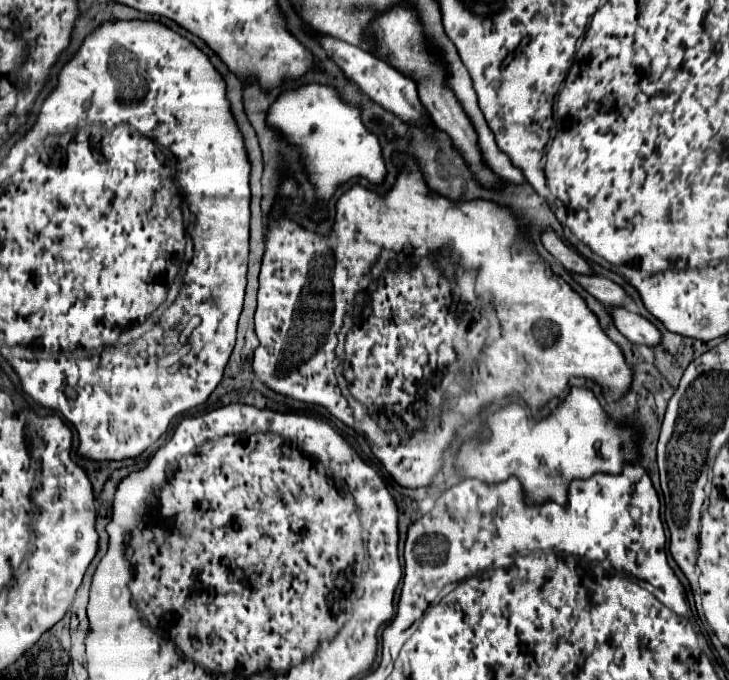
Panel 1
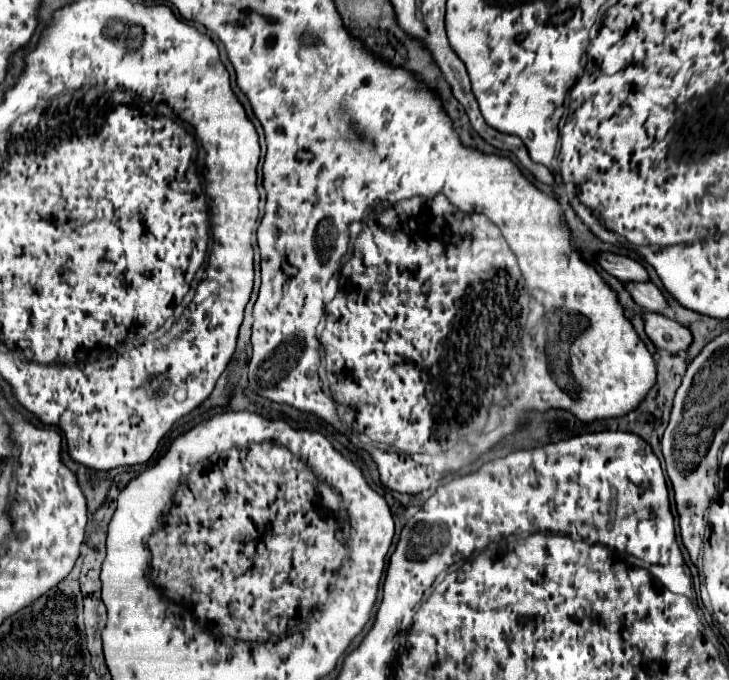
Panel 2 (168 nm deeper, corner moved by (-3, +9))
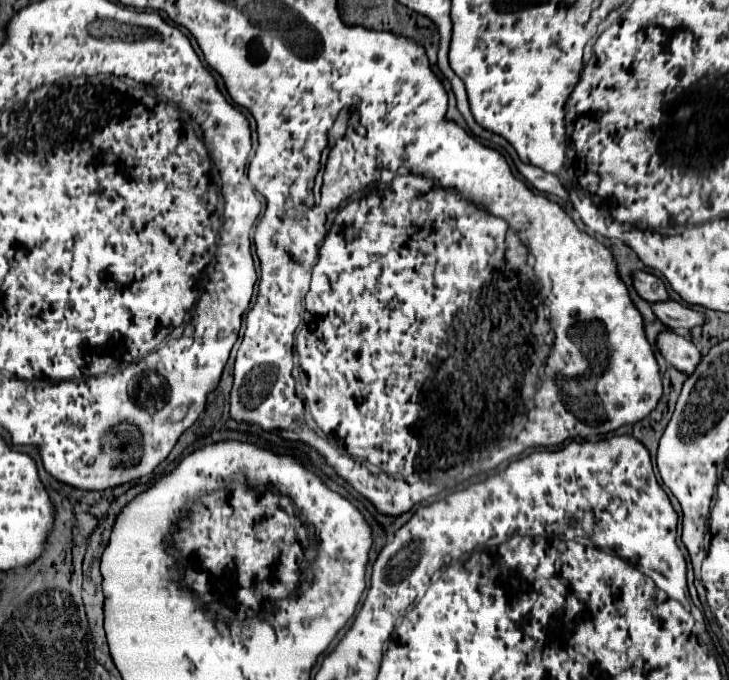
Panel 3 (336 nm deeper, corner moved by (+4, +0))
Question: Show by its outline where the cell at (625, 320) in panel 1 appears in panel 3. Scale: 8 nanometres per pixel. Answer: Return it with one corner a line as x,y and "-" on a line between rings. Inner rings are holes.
663,329
657,335
657,349
661,351
667,363
671,363
675,369
683,373
693,373
693,369
699,365
701,359
701,353
691,339
679,337
669,329

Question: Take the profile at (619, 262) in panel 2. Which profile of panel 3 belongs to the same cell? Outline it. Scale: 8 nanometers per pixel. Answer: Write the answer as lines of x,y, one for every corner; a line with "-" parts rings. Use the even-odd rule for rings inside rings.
633,271
631,279
633,279
633,289
645,301
655,303
655,301
661,301
661,299
669,299
667,289
665,289
665,285
659,277
655,277
647,271

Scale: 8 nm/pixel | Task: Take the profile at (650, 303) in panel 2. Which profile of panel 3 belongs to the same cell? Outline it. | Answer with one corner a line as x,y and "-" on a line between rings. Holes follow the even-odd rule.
675,301
653,303
651,309
653,309
655,317
677,335
687,335
691,327
695,327
703,321
699,311
693,311
691,307
685,307
685,305
675,303

